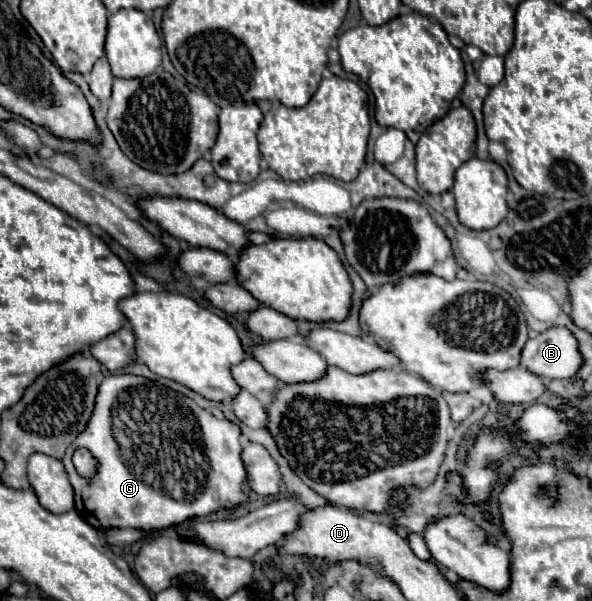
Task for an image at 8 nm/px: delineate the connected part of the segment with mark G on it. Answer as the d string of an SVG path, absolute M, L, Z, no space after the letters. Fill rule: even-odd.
M134 374L106 376L98 388L94 414L86 430L72 442L64 456L64 468L74 488L75 506L83 508L81 516L94 528L138 528L146 534L164 532L192 518L208 516L220 506L238 506L246 500L246 470L240 458L240 426L230 420L218 420L194 400L170 392L148 378ZM76 448L86 448L96 458L98 468L92 478L80 476L72 464Z

